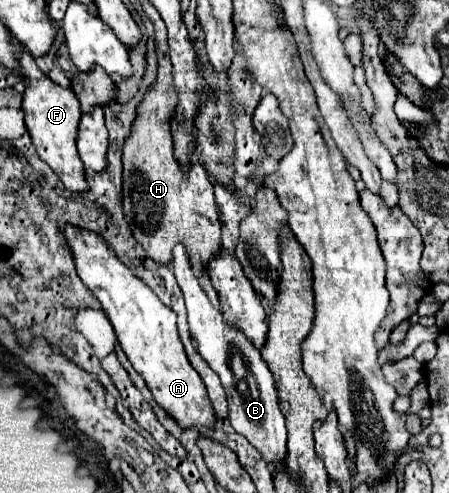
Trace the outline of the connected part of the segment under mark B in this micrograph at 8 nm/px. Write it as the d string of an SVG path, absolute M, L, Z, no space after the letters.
M184 246L174 248L174 260L172 260L170 268L178 280L180 290L184 292L190 334L192 334L194 342L198 344L198 352L208 362L208 366L220 376L220 382L226 390L228 420L230 420L232 428L238 434L242 434L244 438L248 438L248 442L252 442L252 446L256 446L256 450L260 450L264 462L282 470L284 462L286 462L286 424L284 424L284 416L278 408L278 396L276 396L272 372L264 364L260 352L256 348L252 348L248 338L240 330L228 326L222 320L222 314L218 310L214 310L214 306L210 304L198 278L192 272L192 266L188 262Z

